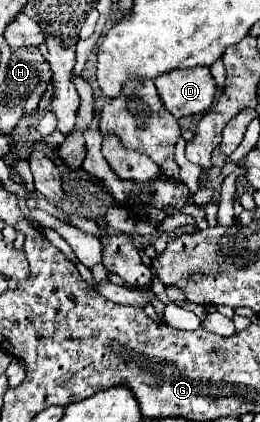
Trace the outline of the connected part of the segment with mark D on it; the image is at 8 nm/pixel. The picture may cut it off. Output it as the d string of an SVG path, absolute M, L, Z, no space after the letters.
M206 66L172 70L154 80L164 108L176 118L206 112L216 96L216 84Z

